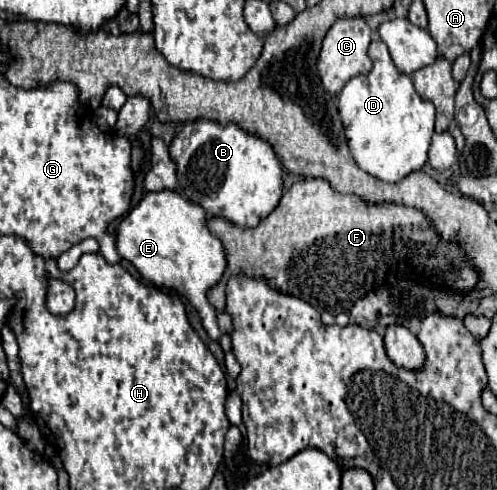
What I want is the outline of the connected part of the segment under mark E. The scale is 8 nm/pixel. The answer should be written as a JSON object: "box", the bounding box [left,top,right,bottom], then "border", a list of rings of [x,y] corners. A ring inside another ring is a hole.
{"box":[117,190,225,338],"border":[[[175,190],[147,192],[117,226],[117,252],[121,258],[129,260],[147,282],[185,296],[197,310],[209,338],[221,338],[217,312],[209,306],[205,294],[209,286],[215,286],[221,280],[225,270],[225,252],[221,242],[207,230],[205,210],[201,206],[185,200]]]}

